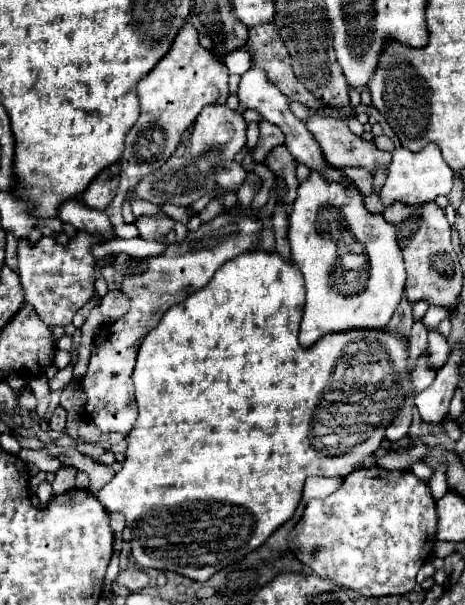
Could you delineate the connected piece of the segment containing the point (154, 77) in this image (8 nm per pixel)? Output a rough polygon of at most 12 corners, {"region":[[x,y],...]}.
{"region":[[190,21],[138,83],[120,187],[117,237],[126,189],[160,169],[206,105],[226,103],[226,65]]}

